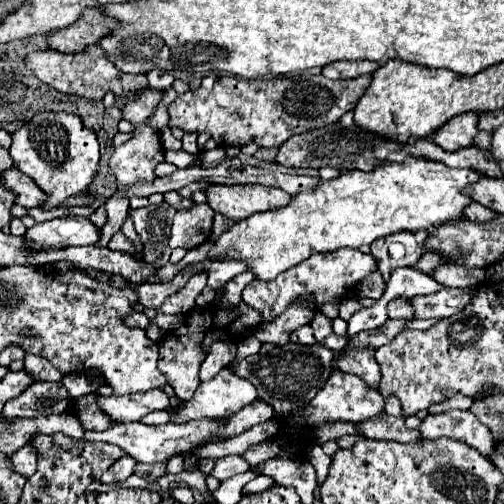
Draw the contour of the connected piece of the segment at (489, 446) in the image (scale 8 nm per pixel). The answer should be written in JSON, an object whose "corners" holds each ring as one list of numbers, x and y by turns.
{"corners":[[447,410,441,414,429,414,421,426,419,434,423,438,453,438,459,442,467,442,471,448,479,450,483,456,489,456,495,448,491,440,491,432,483,426,469,410]]}

